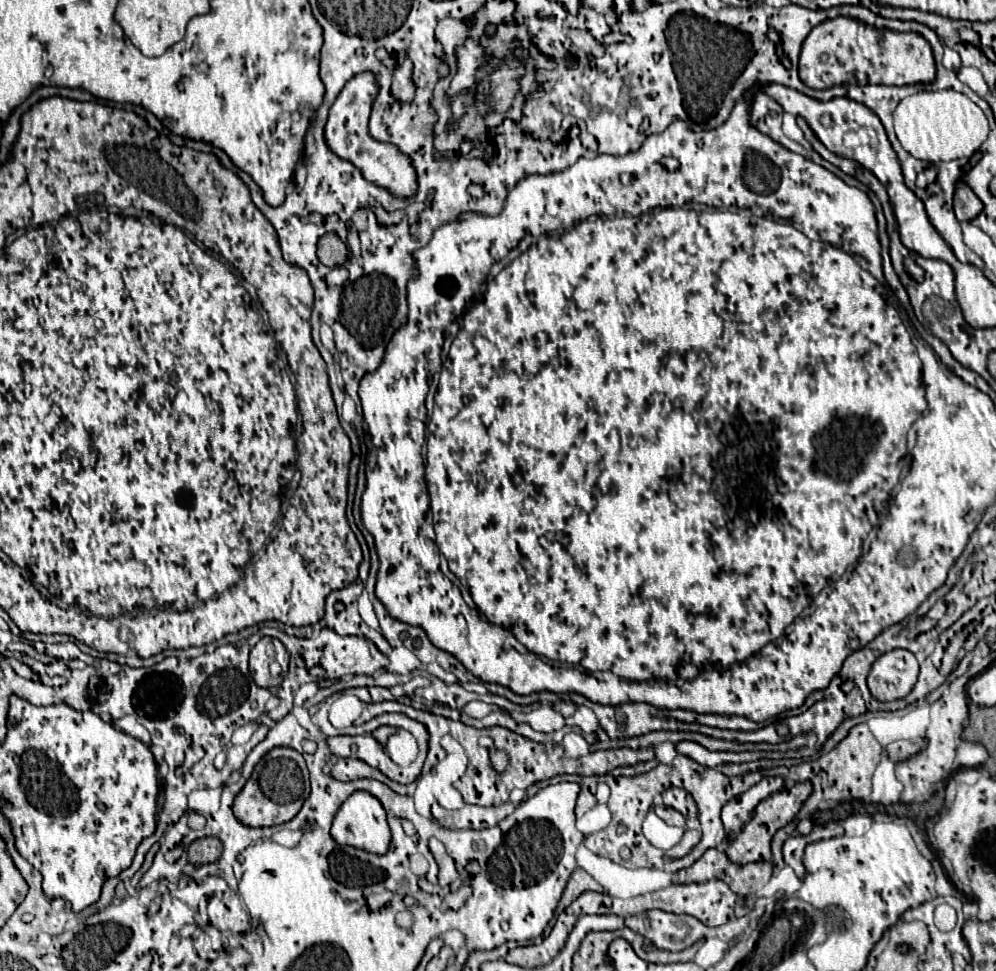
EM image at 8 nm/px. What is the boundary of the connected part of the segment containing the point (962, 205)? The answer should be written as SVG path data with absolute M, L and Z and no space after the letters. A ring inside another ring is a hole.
M958 181L956 189L954 189L954 212L960 222L970 222L974 215L980 213L980 199L976 199L976 195L972 193L972 189L964 183Z

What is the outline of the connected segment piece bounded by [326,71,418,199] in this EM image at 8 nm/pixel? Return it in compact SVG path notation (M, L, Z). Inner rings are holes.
M364 71L356 77L352 77L334 105L330 107L328 123L326 123L326 141L328 147L342 159L354 163L362 177L368 179L370 183L390 191L398 199L408 199L414 195L418 181L416 181L416 171L412 167L412 161L408 155L404 155L396 145L392 143L382 143L376 141L368 135L368 122L372 104L378 95L378 85L376 85L376 75L370 71Z

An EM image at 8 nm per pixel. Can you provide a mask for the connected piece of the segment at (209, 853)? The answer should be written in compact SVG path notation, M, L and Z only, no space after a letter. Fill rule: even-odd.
M204 837L204 839L196 839L194 843L190 843L188 847L188 863L192 865L206 865L212 863L220 857L222 853L222 845L216 837Z

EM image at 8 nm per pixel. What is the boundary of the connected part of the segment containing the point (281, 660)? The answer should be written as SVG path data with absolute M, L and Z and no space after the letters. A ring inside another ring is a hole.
M262 637L250 651L249 671L256 685L260 687L277 687L287 675L290 655L286 647L274 637ZM275 662L282 668L282 675L270 675L270 665Z

